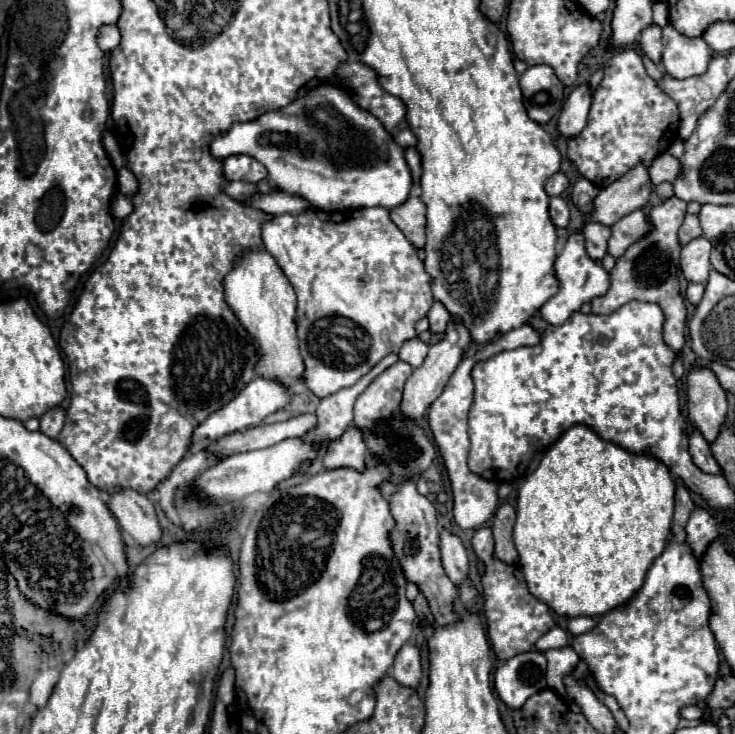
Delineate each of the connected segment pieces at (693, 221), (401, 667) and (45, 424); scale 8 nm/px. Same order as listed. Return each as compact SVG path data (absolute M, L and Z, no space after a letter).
M687 214L683 226L679 228L679 240L681 240L681 244L685 246L685 244L689 244L691 240L699 238L701 234L703 234L703 232L701 232L701 226L699 226L699 218L693 216L693 214Z
M405 644L399 654L395 656L393 662L393 678L407 686L407 688L417 688L419 678L421 678L421 660L419 660L419 650L413 644Z
M53 408L49 410L43 418L41 418L41 432L49 438L57 438L61 428L63 428L63 422L65 422L65 414L61 408Z

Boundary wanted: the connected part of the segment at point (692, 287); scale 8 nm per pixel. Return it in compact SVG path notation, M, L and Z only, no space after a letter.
M689 284L689 288L687 288L687 300L693 306L697 306L699 300L703 298L703 292L705 292L705 286L703 284Z

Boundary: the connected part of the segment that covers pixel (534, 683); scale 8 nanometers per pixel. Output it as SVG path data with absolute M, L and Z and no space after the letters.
M523 652L509 658L495 672L495 690L499 698L513 710L519 710L527 698L547 688L547 660L543 652Z

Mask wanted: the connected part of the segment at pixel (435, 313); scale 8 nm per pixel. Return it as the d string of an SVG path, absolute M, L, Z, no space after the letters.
M435 300L433 306L431 306L431 310L429 310L429 314L427 314L427 318L429 318L429 324L431 324L431 332L443 334L445 328L447 328L447 322L451 318L451 314L447 312L447 308L441 302Z

